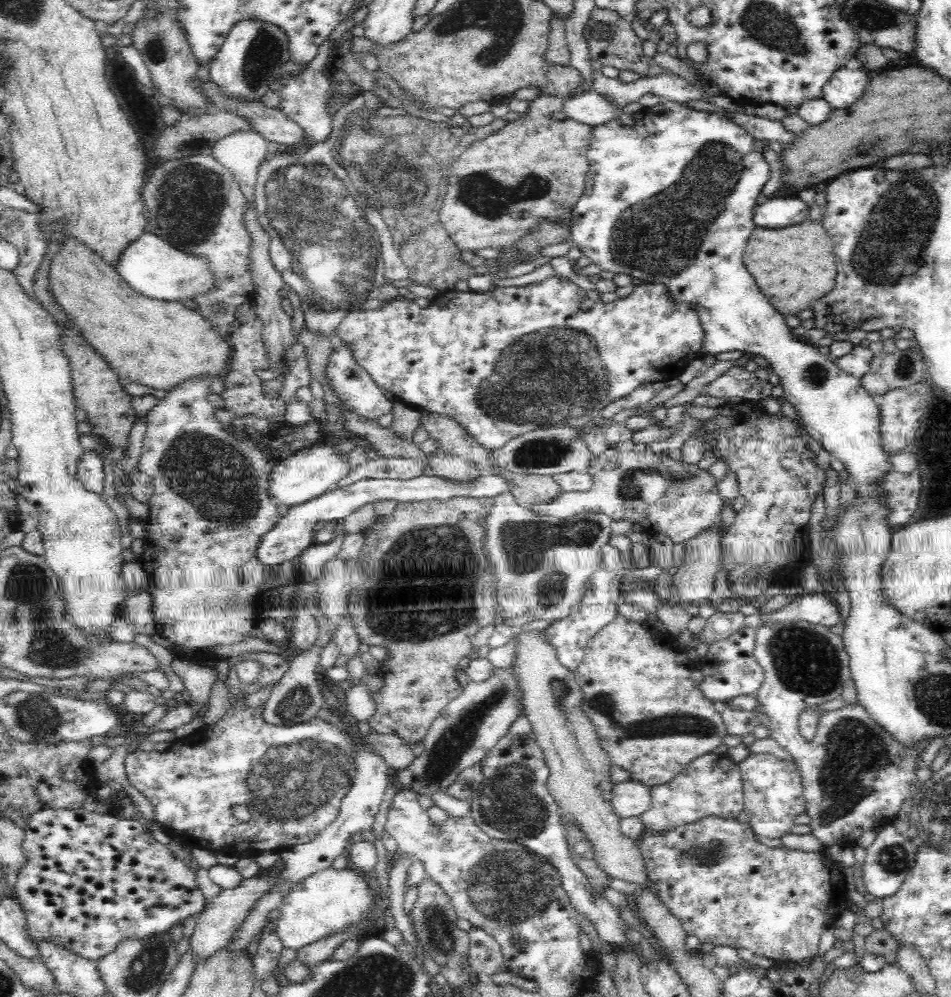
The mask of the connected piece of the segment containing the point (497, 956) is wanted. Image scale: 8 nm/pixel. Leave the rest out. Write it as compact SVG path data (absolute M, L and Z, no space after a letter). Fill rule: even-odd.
M473 927L468 935L469 970L476 980L486 981L488 974L506 971L499 944L486 931Z

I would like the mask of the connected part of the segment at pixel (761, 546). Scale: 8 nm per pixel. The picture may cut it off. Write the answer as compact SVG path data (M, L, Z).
M782 412L776 415L766 415L764 416L764 420L758 418L752 420L752 422L750 422L750 420L738 420L738 422L736 422L736 418L722 418L722 416L720 416L720 418L714 418L714 420L710 419L710 422L706 424L706 430L708 430L710 436L712 436L712 428L718 428L718 430L722 428L722 430L724 430L724 432L720 434L718 444L716 444L716 450L718 450L718 456L724 456L724 458L728 460L728 466L730 466L728 469L738 474L738 488L740 489L740 494L745 498L745 505L736 512L734 521L723 532L721 538L721 565L723 566L724 572L728 574L725 578L730 594L732 594L733 598L741 600L736 601L740 602L738 603L739 605L750 605L754 602L754 598L762 596L762 594L772 586L772 576L752 575L752 572L762 572L762 570L774 570L774 572L778 572L778 570L782 570L782 568L786 568L786 566L804 567L808 564L807 531L809 528L808 519L810 518L810 506L812 506L812 502L814 502L814 498L816 498L816 492L822 488L822 482L825 481L825 474L821 469L818 470L818 468L814 468L814 456L812 456L810 452L806 452L804 444L800 442L800 438L798 438L798 426L792 422L792 419L782 414Z

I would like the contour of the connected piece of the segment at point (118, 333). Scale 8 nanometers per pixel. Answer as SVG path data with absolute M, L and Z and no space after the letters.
M74 236L61 237L60 250L53 259L49 272L52 295L60 307L68 311L72 323L76 323L80 329L80 335L84 335L85 342L94 347L120 379L141 383L154 390L168 391L178 384L184 384L186 380L204 380L207 377L212 383L214 378L223 378L224 372L228 370L231 345L198 310L191 309L186 303L154 300L136 292L119 276L116 269L104 263L102 257L96 256L91 248Z

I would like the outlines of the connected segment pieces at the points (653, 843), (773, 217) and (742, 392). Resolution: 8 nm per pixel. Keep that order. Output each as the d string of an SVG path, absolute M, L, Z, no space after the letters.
M707 816L694 823L683 824L679 827L672 827L666 831L644 830L639 836L639 847L642 857L646 861L646 872L651 884L657 890L660 899L668 905L668 910L676 915L682 923L682 927L689 935L697 936L702 944L713 946L731 946L732 948L746 948L754 956L769 958L772 961L784 960L784 962L801 963L804 959L810 959L818 953L820 936L824 934L826 928L832 924L832 920L840 915L842 910L847 910L844 880L841 874L840 865L826 857L823 850L819 851L795 851L784 845L769 846L756 839L756 833L748 821L740 820L739 817L724 818L720 816Z
M770 196L754 212L754 222L760 228L788 228L810 220L810 206L798 196L774 198Z
M730 367L716 380L713 380L700 392L716 398L725 398L737 401L743 400L768 400L772 396L772 385L763 381L744 367Z

